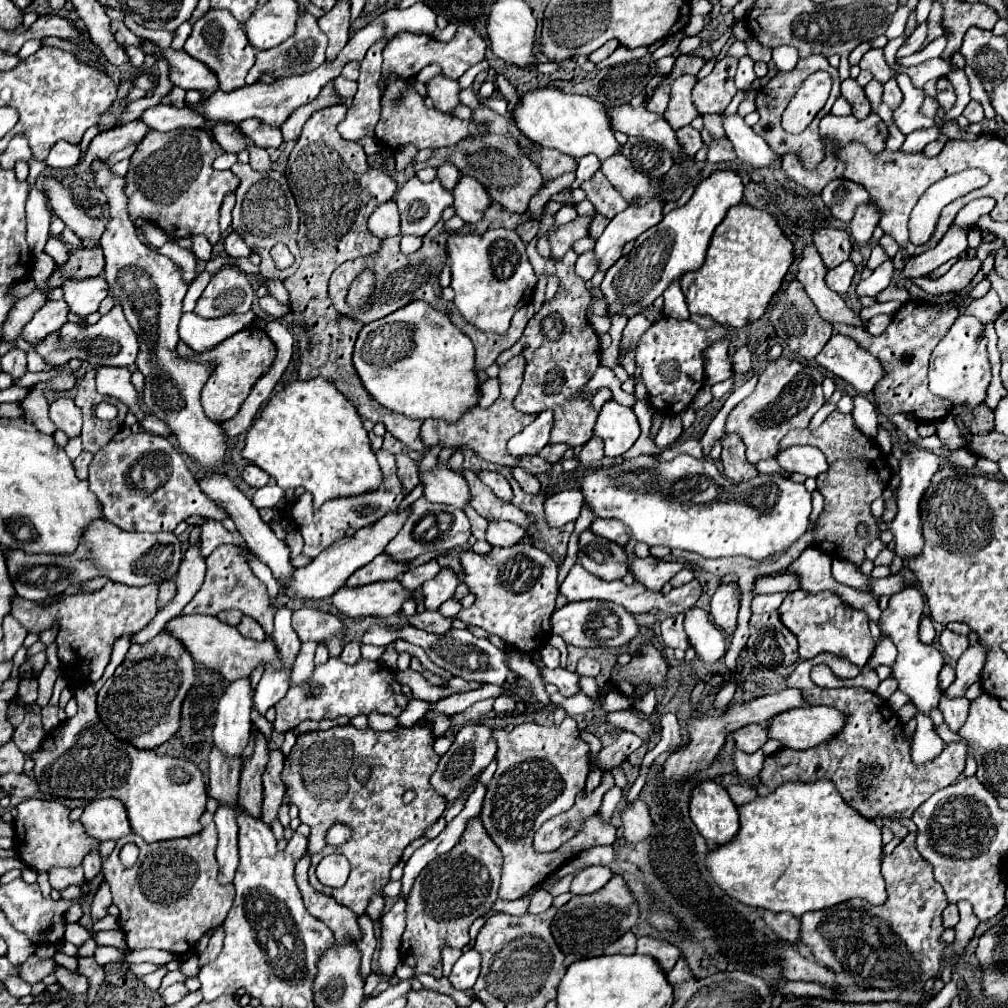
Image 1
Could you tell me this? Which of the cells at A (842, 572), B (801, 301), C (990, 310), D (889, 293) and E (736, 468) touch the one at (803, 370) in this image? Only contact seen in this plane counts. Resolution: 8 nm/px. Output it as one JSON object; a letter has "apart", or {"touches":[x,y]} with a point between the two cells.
{"A":"apart","B":{"touches":[801,360]},"C":"apart","D":"apart","E":{"touches":[744,445]}}

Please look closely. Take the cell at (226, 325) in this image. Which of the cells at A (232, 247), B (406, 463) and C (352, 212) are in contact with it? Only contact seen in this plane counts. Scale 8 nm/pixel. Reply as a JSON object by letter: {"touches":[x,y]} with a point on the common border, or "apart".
{"A":"apart","B":"apart","C":"apart"}

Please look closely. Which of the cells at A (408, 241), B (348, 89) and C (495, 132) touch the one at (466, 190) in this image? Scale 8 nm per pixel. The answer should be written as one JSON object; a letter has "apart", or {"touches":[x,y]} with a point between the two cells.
{"A":"apart","B":"apart","C":{"touches":[481,185]}}

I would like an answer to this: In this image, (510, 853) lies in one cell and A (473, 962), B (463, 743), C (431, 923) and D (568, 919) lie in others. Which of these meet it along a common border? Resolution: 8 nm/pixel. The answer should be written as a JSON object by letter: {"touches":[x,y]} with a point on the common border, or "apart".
{"A":"apart","B":{"touches":[496,742]},"C":{"touches":[498,849]},"D":"apart"}

